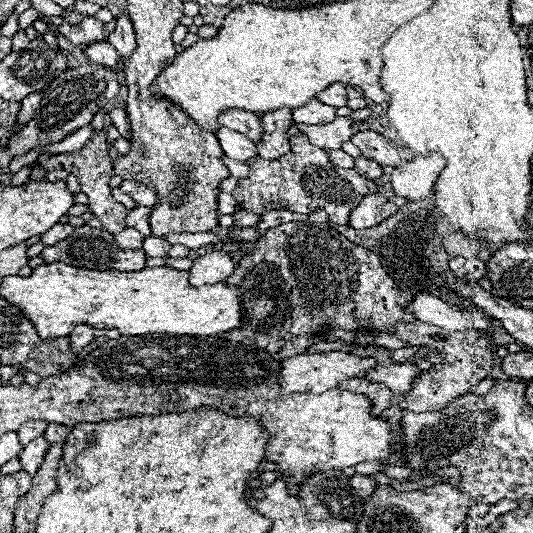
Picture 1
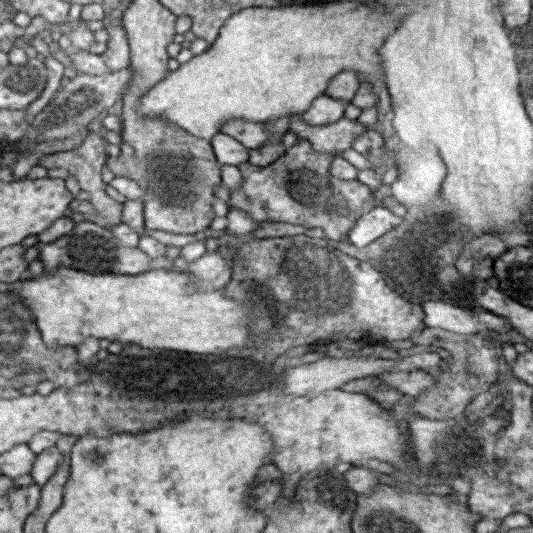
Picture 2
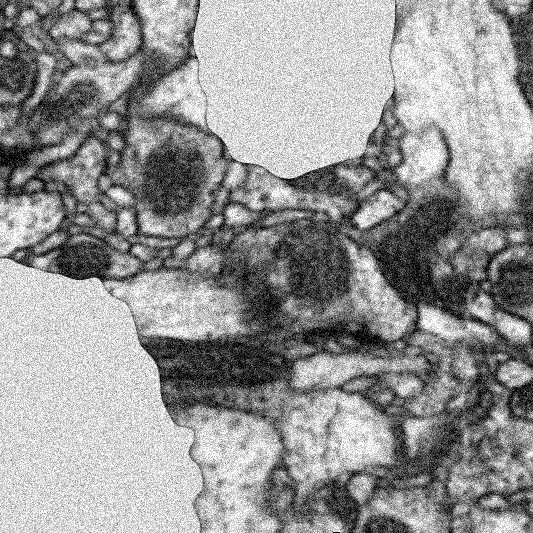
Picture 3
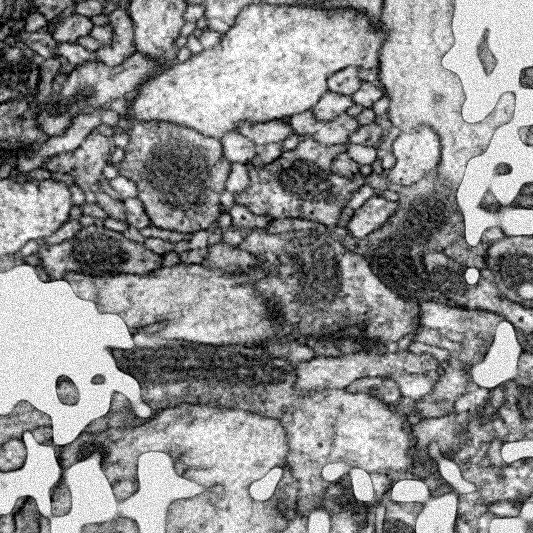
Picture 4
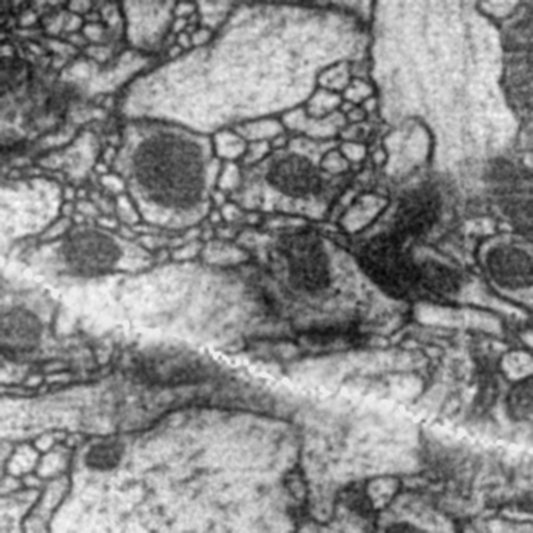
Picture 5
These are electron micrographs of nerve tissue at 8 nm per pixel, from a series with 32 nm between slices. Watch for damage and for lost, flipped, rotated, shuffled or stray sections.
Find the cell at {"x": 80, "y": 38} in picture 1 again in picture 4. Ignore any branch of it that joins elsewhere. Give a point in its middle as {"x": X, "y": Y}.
{"x": 77, "y": 26}

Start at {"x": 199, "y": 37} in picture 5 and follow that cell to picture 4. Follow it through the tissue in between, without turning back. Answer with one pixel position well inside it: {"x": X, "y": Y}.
{"x": 210, "y": 39}

